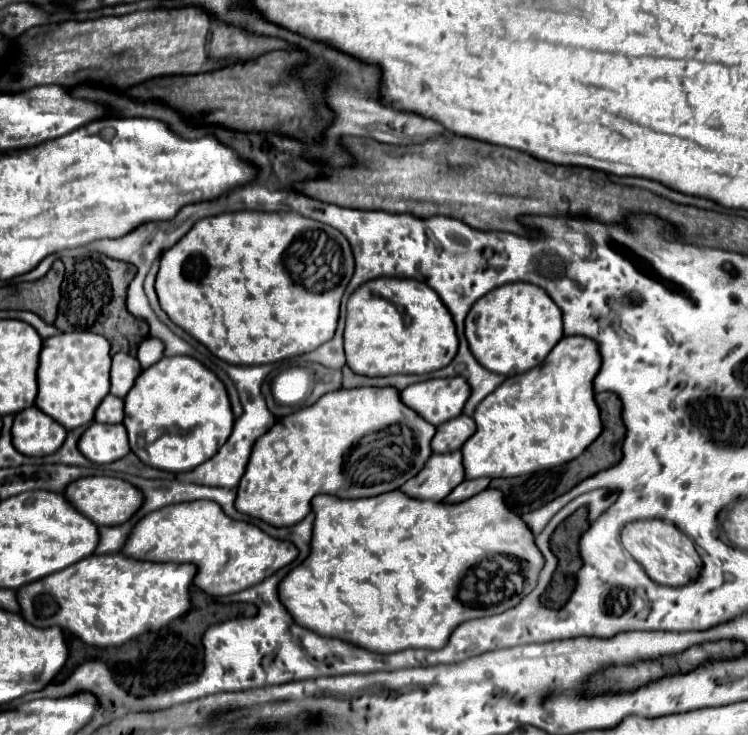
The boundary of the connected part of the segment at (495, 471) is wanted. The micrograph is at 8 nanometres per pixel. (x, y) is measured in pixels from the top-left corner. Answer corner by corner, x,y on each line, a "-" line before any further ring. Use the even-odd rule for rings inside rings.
564,336
542,366
506,378
474,412
476,432
462,446
466,478
512,478
558,468
578,458
602,432
592,390
600,362
594,340

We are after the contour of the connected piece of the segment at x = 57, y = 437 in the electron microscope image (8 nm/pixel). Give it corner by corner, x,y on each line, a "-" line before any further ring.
36,406
14,416
12,444
26,456
48,456
62,446
64,438
66,430

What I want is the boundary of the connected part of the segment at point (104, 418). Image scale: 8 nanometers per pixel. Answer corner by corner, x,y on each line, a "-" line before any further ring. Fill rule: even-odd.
108,394
100,402
94,420
96,422
102,422
102,424
120,424
122,418
124,418
124,400

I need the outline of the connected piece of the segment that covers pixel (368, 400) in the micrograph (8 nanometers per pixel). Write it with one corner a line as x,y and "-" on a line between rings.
352,388
324,394
312,406
300,408
280,418
270,432
260,436
252,448
250,462
236,490
236,510
260,518
270,526
294,526
310,512
310,500
318,494
330,494
344,500
370,498
398,490
406,480
422,470
430,458
430,440
436,428
402,404
400,392
386,388

